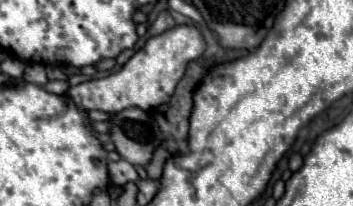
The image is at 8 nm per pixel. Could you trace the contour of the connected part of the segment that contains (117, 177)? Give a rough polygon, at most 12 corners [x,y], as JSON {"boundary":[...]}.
{"boundary":[[124,159],[108,165],[112,183],[138,181],[136,169]]}

